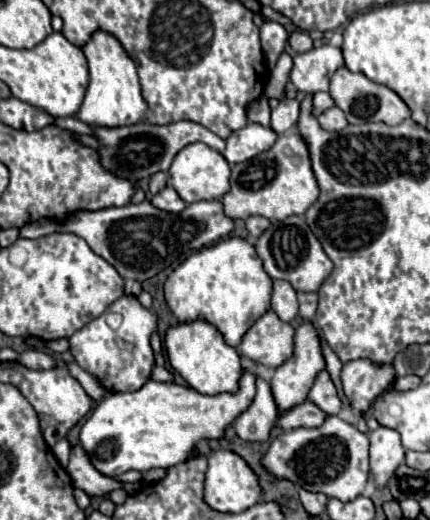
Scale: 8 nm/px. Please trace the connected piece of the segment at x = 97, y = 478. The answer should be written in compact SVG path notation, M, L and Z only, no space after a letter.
M81 445L73 447L67 471L69 471L71 479L73 479L73 485L77 489L83 489L89 497L105 497L115 489L125 489L127 493L133 493L133 489L135 489L135 485L131 485L131 483L123 483L119 479L101 475L93 467L89 455L85 453L85 449Z

